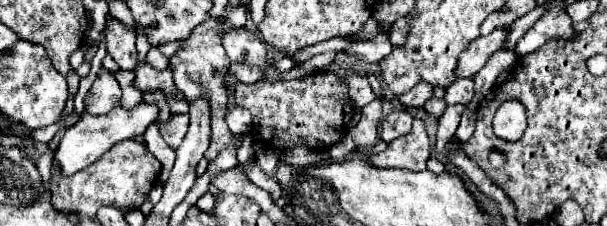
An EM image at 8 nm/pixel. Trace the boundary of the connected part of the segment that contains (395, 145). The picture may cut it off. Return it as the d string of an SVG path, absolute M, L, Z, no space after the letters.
M421 118L413 120L413 130L389 142L383 154L371 156L371 164L379 168L407 168L425 170L425 162L431 156L429 136L425 132L425 122Z

